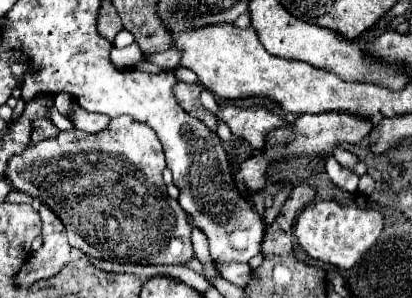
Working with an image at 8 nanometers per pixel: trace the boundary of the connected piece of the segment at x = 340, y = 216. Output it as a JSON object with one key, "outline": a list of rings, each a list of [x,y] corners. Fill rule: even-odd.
{"outline":[[[321,200],[302,209],[294,225],[294,235],[310,257],[332,263],[340,269],[350,269],[378,241],[382,225],[384,225],[382,213],[360,209],[356,205],[342,207],[336,201]]]}

